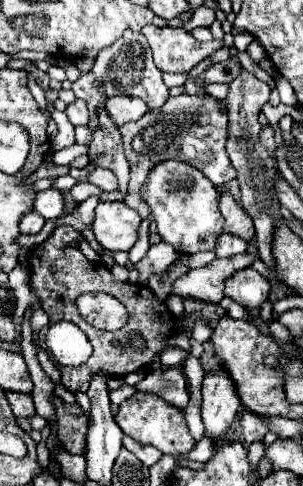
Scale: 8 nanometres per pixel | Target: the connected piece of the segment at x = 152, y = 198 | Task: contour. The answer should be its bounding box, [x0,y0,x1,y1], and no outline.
[141,160,223,254]

